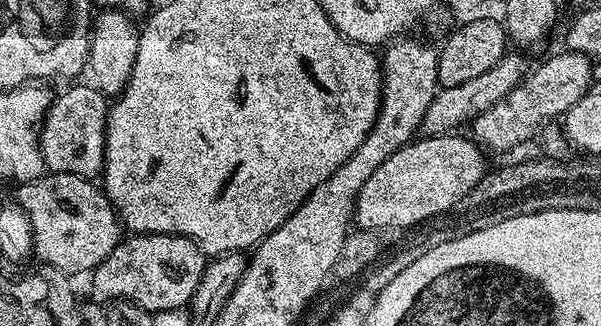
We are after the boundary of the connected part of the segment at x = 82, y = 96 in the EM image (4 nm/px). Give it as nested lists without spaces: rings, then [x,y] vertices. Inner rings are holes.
[[[69,85],[62,95],[58,94],[54,98],[53,104],[49,107],[49,112],[45,115],[45,122],[41,124],[41,152],[43,153],[43,161],[45,162],[46,172],[58,175],[59,173],[71,173],[72,175],[83,175],[86,177],[97,177],[105,170],[105,126],[109,120],[110,104],[107,102],[106,96],[102,95],[96,87],[86,85],[86,87],[73,87],[77,85]]]

